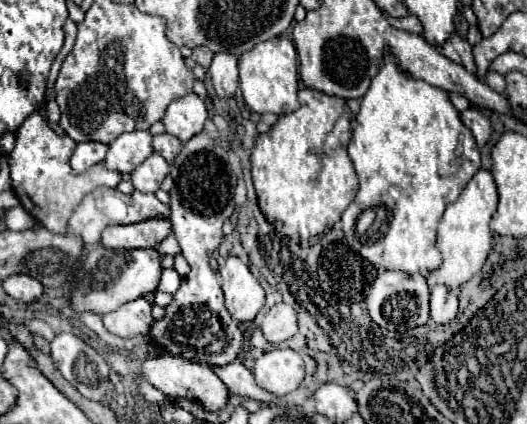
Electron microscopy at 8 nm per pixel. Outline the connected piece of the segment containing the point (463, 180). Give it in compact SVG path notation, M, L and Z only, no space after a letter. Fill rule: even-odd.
M385 56L385 66L373 78L371 88L361 98L361 110L357 114L357 126L353 138L347 146L353 166L359 176L359 192L349 208L343 212L343 232L353 244L351 248L361 254L377 270L399 270L405 274L425 274L435 270L441 264L441 254L435 246L437 242L437 224L449 204L453 204L467 182L475 176L481 166L479 150L471 130L459 120L459 112L447 98L445 90L439 90L423 80L413 80L397 68L395 56ZM385 206L391 212L387 228L383 228L381 238L375 242L365 242L355 234L355 220L367 208Z

